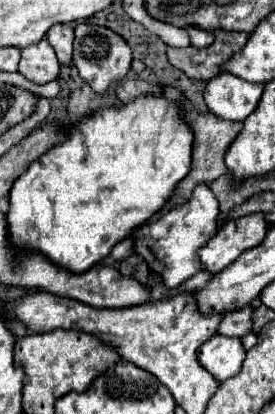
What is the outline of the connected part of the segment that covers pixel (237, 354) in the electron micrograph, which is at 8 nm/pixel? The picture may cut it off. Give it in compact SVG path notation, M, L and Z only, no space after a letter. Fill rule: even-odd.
M212 336L198 348L198 362L218 380L224 382L242 370L246 350L238 338Z

